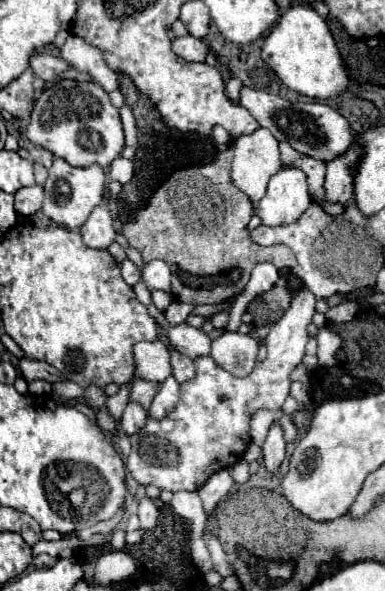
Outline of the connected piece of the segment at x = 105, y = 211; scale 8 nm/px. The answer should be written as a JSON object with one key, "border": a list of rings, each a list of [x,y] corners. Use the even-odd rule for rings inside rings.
{"border":[[[99,204],[91,216],[87,218],[87,222],[79,228],[83,242],[89,248],[107,248],[113,240],[115,240],[115,230],[111,224],[111,214],[107,204]]]}

